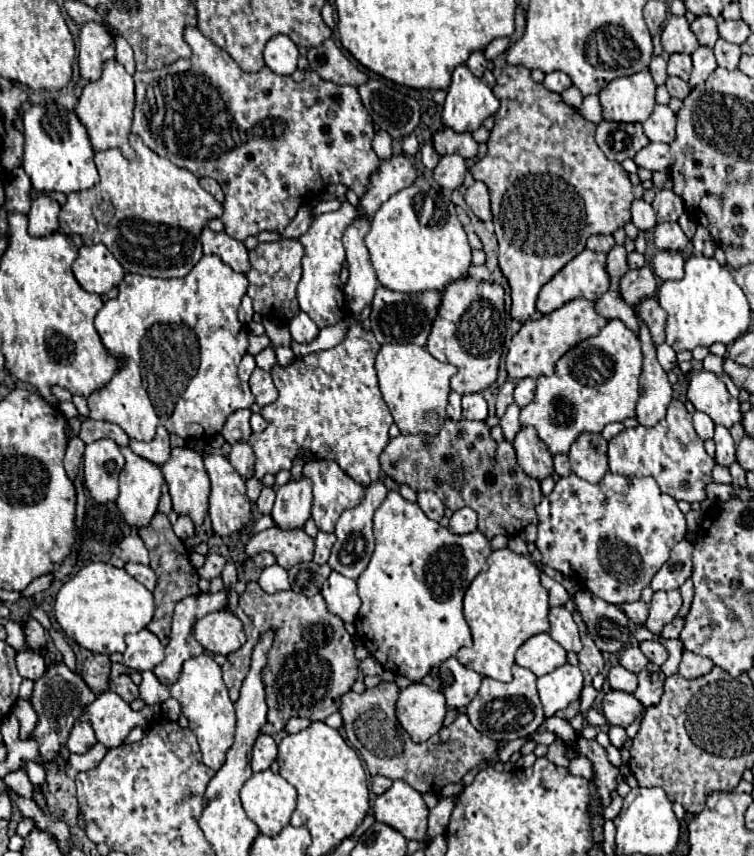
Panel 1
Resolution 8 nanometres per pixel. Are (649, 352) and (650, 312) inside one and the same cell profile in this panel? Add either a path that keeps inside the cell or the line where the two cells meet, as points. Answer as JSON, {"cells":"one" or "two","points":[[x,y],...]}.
{"cells":"two","points":[[637,313],[639,313],[640,317],[648,324],[655,346]]}

